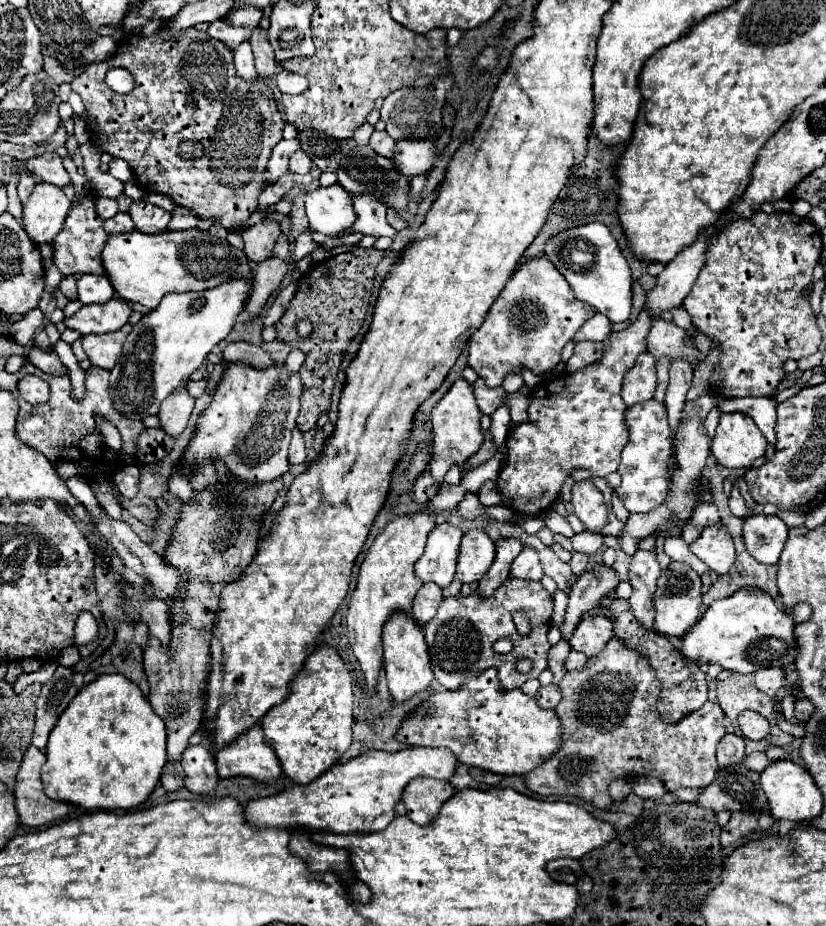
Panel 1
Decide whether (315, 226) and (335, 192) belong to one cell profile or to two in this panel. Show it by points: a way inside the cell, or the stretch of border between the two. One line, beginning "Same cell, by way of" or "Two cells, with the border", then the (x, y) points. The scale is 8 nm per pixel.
Same cell, by way of (334, 214)

